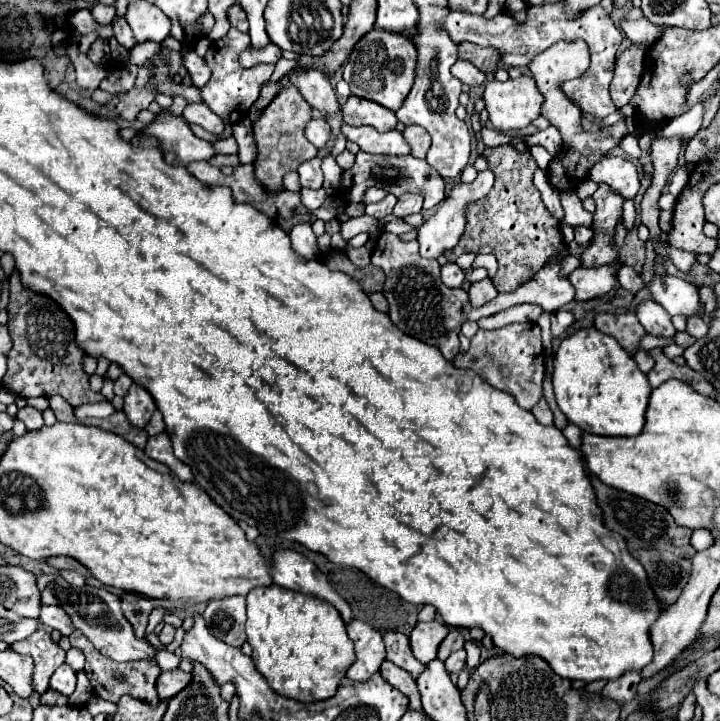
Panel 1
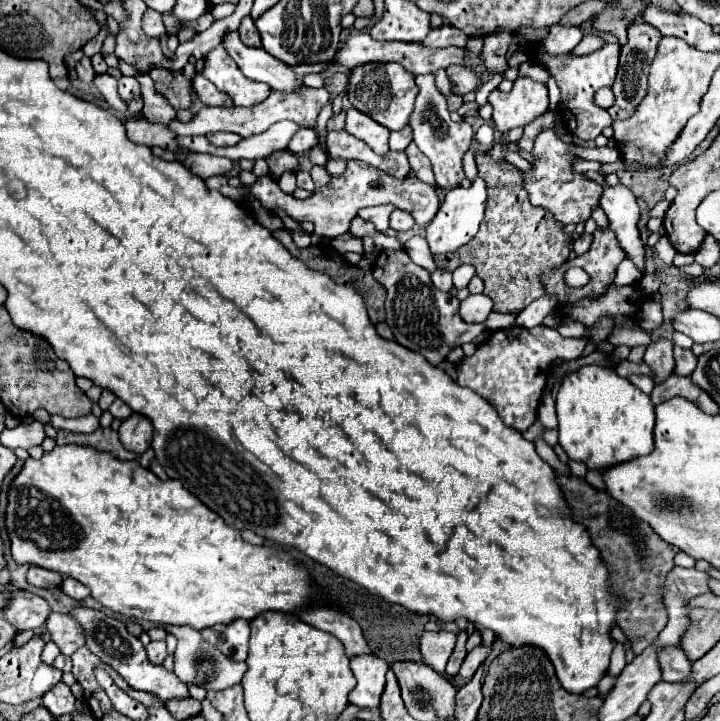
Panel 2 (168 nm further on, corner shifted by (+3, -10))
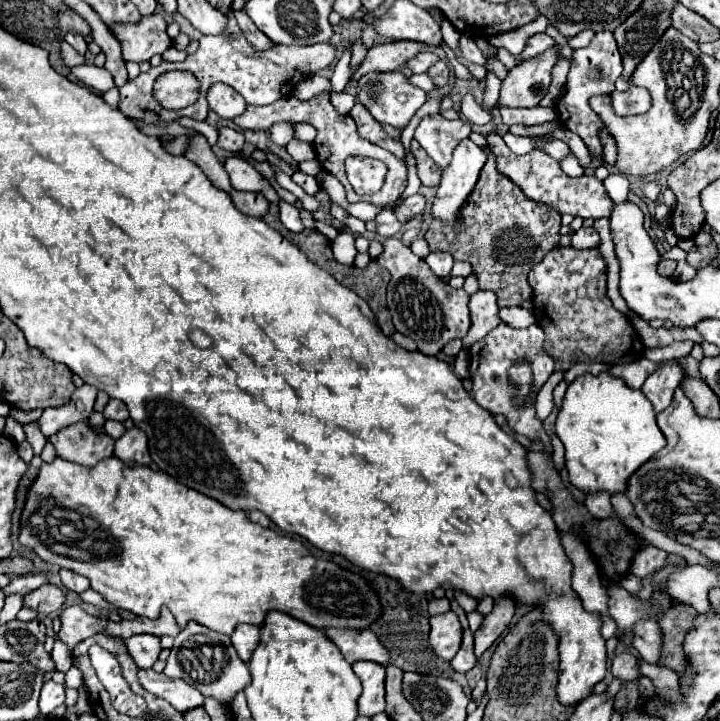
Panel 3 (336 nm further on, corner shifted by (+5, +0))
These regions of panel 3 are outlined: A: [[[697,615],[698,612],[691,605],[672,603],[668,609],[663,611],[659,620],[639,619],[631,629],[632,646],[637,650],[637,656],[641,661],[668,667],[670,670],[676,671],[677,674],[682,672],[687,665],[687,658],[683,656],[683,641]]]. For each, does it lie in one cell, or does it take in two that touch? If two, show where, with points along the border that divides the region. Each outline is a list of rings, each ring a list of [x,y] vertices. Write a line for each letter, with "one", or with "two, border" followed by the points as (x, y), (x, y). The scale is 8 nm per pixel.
A: two, border (658, 620), (660, 645), (659, 658), (656, 663)

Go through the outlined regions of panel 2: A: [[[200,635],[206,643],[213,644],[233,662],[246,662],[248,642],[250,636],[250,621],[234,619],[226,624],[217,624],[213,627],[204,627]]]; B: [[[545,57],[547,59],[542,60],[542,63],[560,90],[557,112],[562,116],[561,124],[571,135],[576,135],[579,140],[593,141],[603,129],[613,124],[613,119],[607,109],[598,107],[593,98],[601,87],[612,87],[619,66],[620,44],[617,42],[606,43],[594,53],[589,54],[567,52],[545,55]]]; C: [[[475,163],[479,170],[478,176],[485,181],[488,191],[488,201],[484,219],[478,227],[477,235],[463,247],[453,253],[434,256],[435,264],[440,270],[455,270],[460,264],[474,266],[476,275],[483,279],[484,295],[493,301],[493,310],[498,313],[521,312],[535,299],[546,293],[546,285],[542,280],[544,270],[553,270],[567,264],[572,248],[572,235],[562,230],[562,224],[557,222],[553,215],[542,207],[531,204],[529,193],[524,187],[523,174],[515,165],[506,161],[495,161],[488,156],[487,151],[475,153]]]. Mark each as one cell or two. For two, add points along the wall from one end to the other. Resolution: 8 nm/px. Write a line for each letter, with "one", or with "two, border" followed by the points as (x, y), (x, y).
A: one
B: one
C: one

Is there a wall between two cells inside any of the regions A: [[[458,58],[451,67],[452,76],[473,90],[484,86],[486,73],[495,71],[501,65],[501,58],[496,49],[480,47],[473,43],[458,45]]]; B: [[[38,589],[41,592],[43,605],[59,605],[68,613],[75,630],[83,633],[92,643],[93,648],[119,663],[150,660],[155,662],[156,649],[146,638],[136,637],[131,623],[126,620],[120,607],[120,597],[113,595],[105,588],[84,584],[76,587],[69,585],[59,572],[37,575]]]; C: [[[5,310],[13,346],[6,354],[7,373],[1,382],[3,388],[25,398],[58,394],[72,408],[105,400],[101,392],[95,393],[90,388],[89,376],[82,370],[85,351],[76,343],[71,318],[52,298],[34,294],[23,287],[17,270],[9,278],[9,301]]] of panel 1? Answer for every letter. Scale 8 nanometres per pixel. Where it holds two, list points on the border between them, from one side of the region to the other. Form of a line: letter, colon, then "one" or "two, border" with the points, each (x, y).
A: two, border (459, 59), (469, 60), (484, 74)
B: one
C: one

